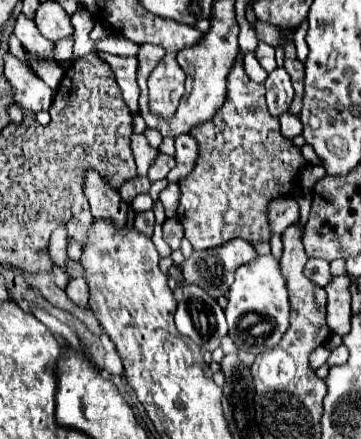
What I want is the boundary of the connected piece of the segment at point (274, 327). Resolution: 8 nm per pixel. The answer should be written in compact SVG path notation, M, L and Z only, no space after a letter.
M271 255L257 257L253 263L241 265L235 271L225 317L229 323L229 337L233 339L235 347L247 353L259 355L273 349L281 341L285 329L289 327L289 297L285 289L285 279L279 271L279 263Z

